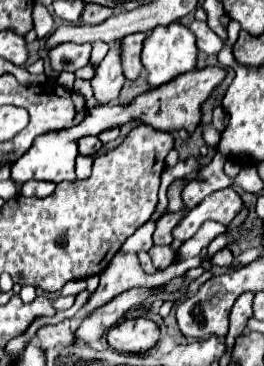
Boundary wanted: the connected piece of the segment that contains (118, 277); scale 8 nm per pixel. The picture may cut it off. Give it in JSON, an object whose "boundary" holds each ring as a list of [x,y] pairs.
{"boundary":[[[118,252],[112,262],[108,264],[108,268],[100,274],[100,286],[98,290],[90,296],[86,310],[92,312],[94,308],[102,306],[104,302],[112,300],[116,294],[126,292],[130,288],[136,286],[148,286],[148,288],[158,288],[160,284],[166,284],[168,280],[172,280],[174,276],[182,276],[191,268],[201,266],[199,256],[187,259],[184,262],[171,265],[163,271],[156,271],[154,274],[146,274],[138,262],[136,254],[124,254]]]}

